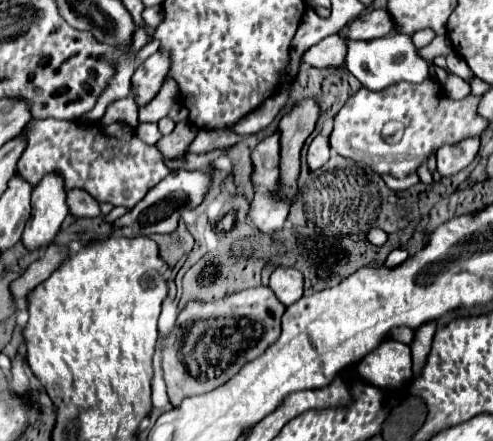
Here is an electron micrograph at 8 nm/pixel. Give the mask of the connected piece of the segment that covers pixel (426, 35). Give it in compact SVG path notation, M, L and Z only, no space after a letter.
M419 30L419 32L415 32L411 38L413 38L413 44L415 44L415 46L423 48L423 46L427 46L427 44L435 38L435 32L433 32L433 30Z

